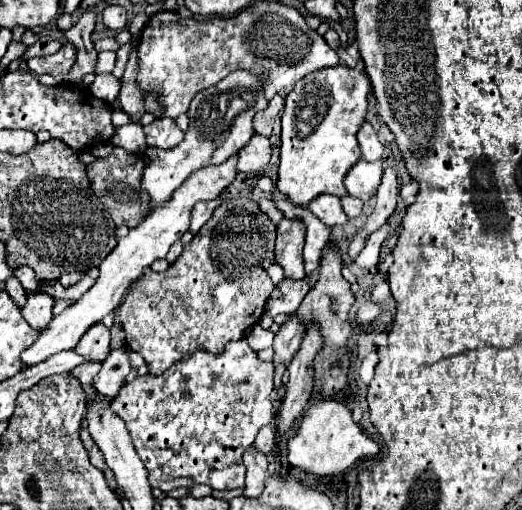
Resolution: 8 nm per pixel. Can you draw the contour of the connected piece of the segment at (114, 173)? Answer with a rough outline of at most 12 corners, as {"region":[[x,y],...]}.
{"region":[[115,147],[87,165],[91,189],[117,225],[151,211],[143,155]]}

